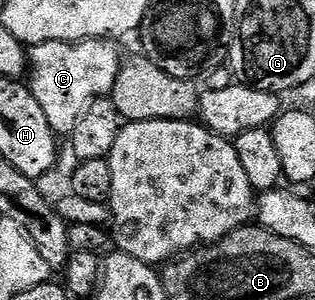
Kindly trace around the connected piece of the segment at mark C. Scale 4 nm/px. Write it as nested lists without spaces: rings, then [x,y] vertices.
[[[112,39],[85,40],[82,42],[63,43],[47,42],[34,45],[29,52],[29,85],[35,94],[36,101],[42,106],[53,130],[59,136],[69,136],[85,113],[87,105],[94,100],[108,97],[114,88],[115,78],[121,69],[123,58],[119,56],[119,48]]]

